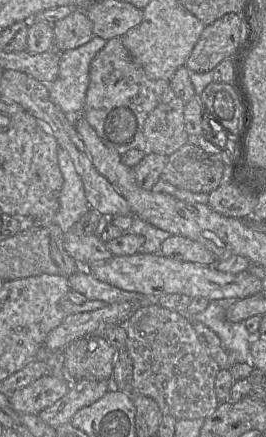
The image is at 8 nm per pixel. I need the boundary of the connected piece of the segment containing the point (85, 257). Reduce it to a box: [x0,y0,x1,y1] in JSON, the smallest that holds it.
[63,231,113,274]

